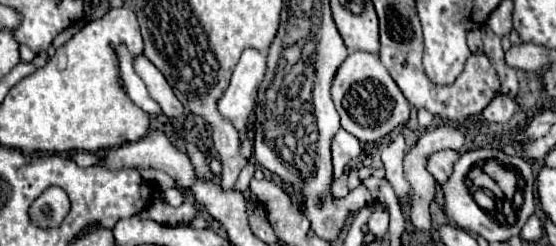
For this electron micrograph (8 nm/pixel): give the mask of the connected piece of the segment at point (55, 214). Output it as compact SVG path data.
M48 187L40 197L34 199L32 207L28 209L28 215L36 227L52 229L60 227L60 223L66 219L70 211L70 199L60 187Z

